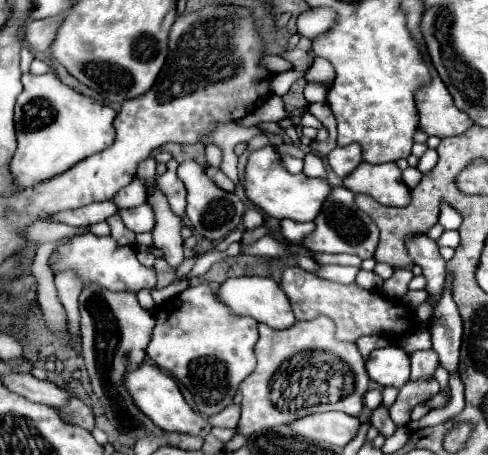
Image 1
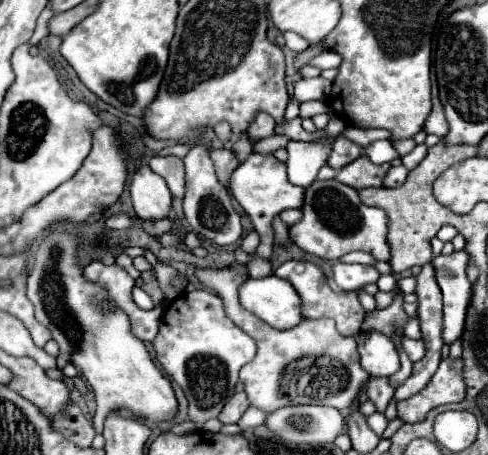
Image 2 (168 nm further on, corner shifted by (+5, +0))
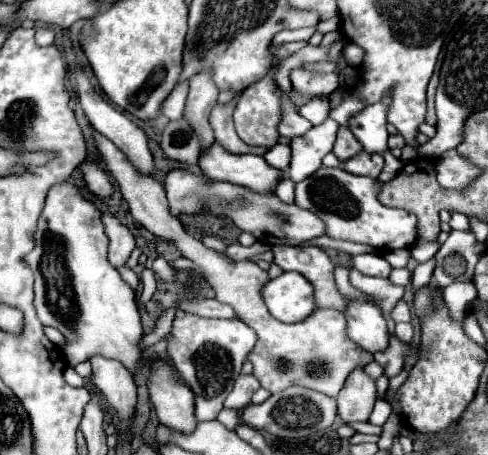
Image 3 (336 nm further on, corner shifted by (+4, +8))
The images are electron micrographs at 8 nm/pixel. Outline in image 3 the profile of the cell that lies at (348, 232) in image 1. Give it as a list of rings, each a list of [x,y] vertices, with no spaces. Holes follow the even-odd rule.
[[[318,168],[312,176],[296,184],[296,204],[320,216],[326,226],[326,236],[330,238],[368,244],[378,250],[412,246],[416,240],[416,216],[406,210],[382,206],[376,198],[378,190],[378,180],[356,176],[342,168]]]

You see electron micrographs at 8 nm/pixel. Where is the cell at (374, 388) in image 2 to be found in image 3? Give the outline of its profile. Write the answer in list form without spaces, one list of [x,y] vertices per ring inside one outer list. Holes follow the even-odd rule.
[[[390,336],[390,346],[388,346],[388,350],[374,354],[374,360],[384,368],[384,376],[394,378],[396,374],[402,372],[402,366],[404,366],[402,352],[404,352],[404,344],[402,344],[398,338]]]

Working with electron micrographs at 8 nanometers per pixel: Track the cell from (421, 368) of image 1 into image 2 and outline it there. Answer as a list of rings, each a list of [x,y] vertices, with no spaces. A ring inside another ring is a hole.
[[[407,336],[401,338],[401,344],[403,344],[403,350],[407,352],[407,356],[411,358],[411,362],[417,362],[425,356],[425,344],[423,340],[411,340]]]

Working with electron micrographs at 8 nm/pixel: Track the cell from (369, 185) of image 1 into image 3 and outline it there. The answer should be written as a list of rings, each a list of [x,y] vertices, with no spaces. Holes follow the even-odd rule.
[[[360,152],[354,158],[346,160],[346,164],[342,164],[346,172],[368,176],[368,178],[378,178],[382,166],[384,166],[384,158],[380,154],[368,154],[368,152]]]

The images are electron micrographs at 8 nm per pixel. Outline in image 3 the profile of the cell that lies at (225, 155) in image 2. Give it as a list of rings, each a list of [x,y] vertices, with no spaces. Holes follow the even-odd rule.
[[[232,100],[230,104],[226,106],[220,106],[216,104],[212,114],[210,114],[210,126],[214,130],[214,136],[216,136],[216,142],[220,142],[228,152],[232,154],[266,154],[267,149],[258,146],[248,146],[244,144],[236,130],[234,130],[234,122],[232,122],[232,112],[234,112],[234,106],[236,106],[236,100]]]

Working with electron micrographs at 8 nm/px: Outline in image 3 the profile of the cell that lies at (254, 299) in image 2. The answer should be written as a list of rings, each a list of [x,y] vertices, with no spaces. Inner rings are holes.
[[[284,272],[268,280],[262,288],[262,298],[270,314],[280,322],[302,322],[316,306],[312,284],[298,272]]]

